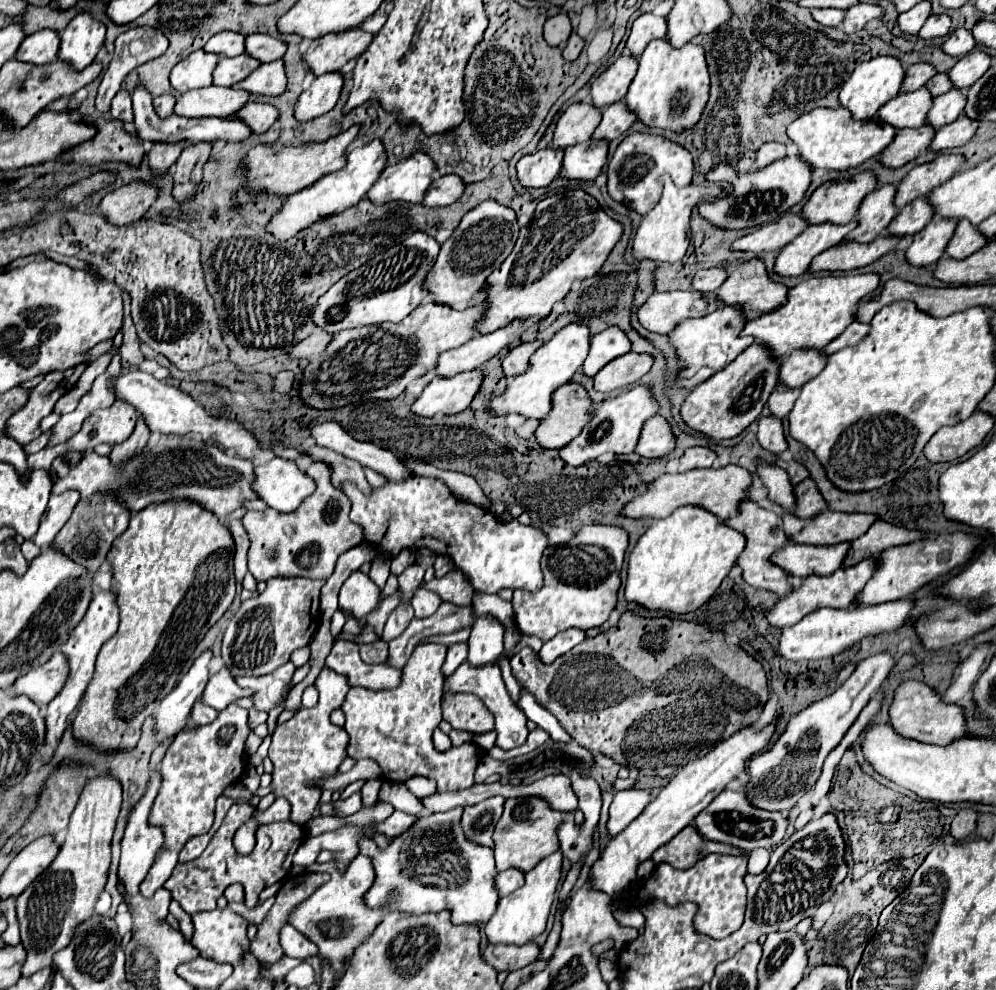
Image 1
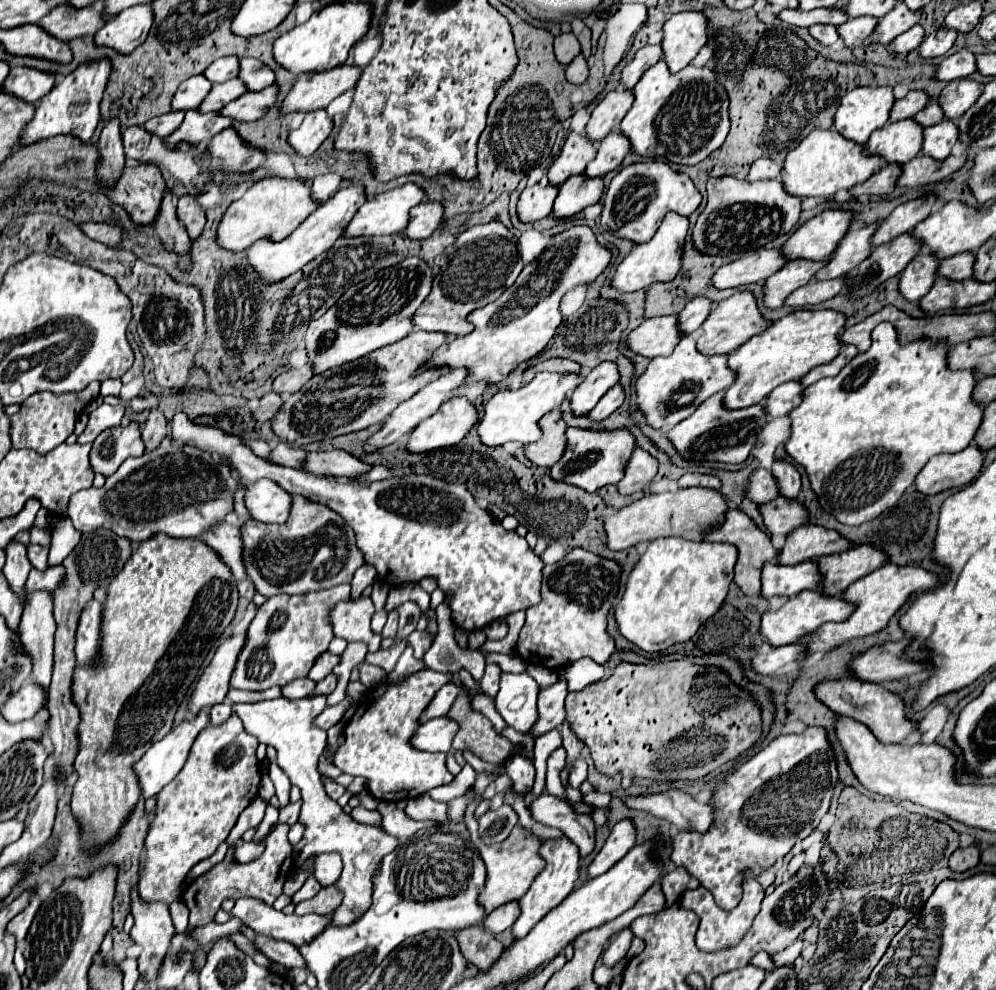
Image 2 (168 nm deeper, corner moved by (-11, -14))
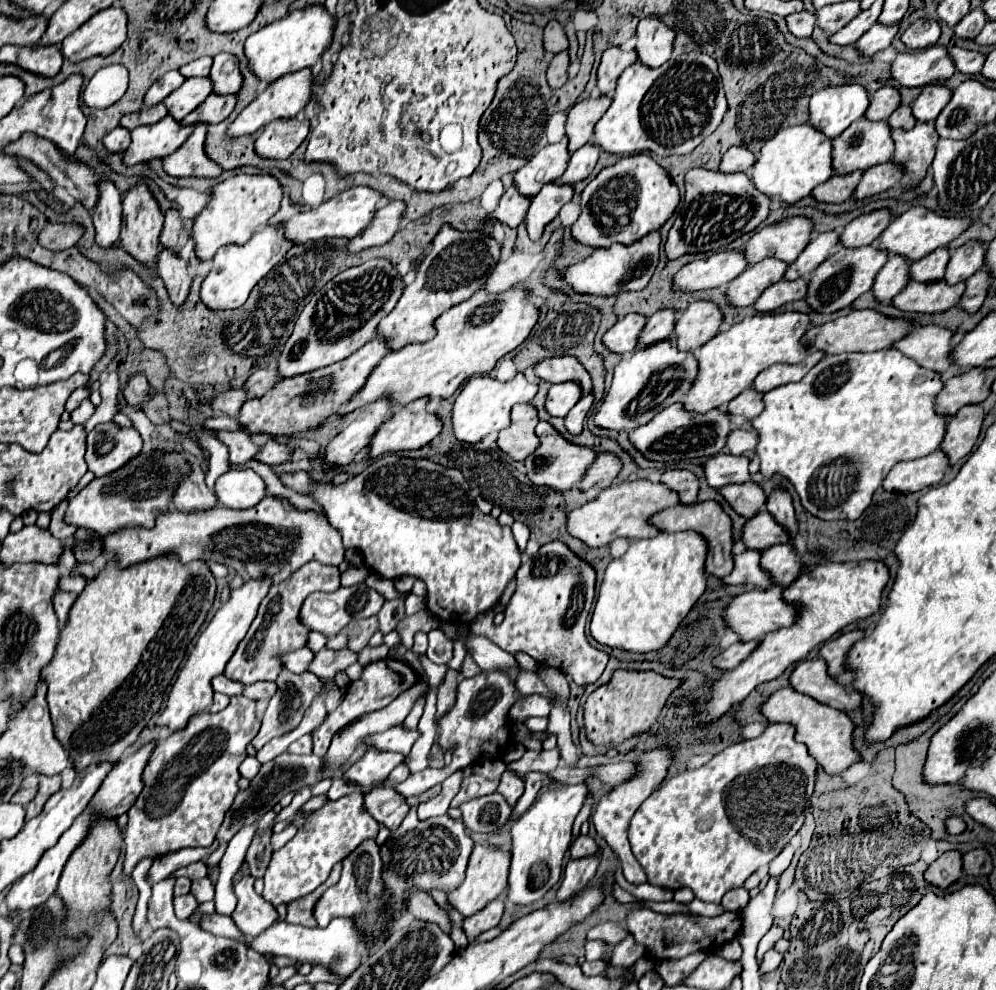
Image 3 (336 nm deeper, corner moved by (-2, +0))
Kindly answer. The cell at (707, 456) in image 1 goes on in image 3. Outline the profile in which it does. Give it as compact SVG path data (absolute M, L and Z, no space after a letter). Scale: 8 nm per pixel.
M667 470L661 482L681 494L683 504L693 504L699 494L699 478L691 470Z

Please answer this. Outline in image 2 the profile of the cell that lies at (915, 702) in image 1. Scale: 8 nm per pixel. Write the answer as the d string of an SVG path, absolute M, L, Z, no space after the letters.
M856 678L822 680L822 682L816 684L814 694L832 712L842 714L842 716L850 716L850 718L866 724L872 730L872 734L876 734L876 738L880 738L880 742L896 744L896 742L904 740L908 734L912 734L916 730L914 722L906 720L904 702L896 694L890 694L890 692L882 690L878 684L862 682L862 680L856 680Z

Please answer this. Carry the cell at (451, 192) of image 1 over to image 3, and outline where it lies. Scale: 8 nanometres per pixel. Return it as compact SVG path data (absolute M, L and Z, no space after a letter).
M391 200L387 206L381 206L375 214L375 220L349 242L351 252L359 252L363 248L389 242L403 222L405 208L407 204L403 200Z

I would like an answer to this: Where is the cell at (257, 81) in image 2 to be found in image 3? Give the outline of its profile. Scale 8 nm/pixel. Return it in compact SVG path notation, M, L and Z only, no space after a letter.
M221 52L213 58L213 68L209 76L215 84L213 92L219 92L219 94L237 94L243 86L239 60L229 52Z

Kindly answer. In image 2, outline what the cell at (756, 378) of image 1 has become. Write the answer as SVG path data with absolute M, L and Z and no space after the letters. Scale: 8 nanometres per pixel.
M724 392L714 394L712 398L704 400L686 420L676 424L674 428L668 430L666 438L672 442L676 452L684 460L694 460L694 462L724 462L724 464L742 464L750 448L756 444L756 436L766 424L768 416L762 406L750 406L742 410L726 410L722 406L722 396Z

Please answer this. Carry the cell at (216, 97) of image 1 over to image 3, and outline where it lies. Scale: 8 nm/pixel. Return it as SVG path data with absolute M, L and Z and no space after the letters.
M165 116L163 120L137 126L131 132L131 146L125 150L125 164L137 164L151 158L165 158L173 154L193 132L195 124L183 124L173 116Z

